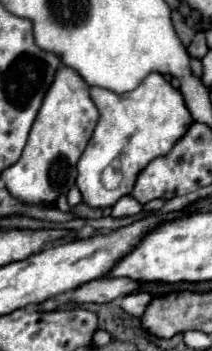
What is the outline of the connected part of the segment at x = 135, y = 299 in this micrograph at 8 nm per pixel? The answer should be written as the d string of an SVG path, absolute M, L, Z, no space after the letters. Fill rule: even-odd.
M140 292L140 294L130 294L130 296L124 296L124 298L120 300L120 308L122 308L124 312L132 314L132 316L140 316L150 300L152 300L152 296L150 296L150 294L144 294L144 292Z

